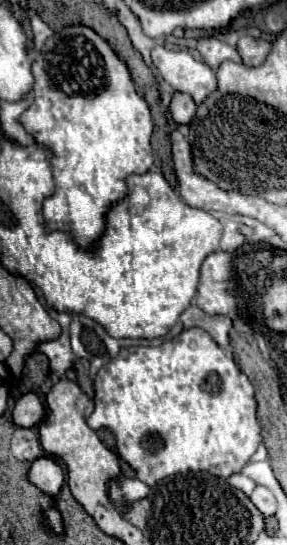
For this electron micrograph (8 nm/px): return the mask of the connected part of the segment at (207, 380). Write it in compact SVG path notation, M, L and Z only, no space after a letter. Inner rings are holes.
M189 328L159 346L121 348L119 356L95 376L95 410L87 418L87 424L93 430L109 428L117 438L119 456L149 486L161 478L191 470L215 470L217 476L227 478L239 472L261 444L261 426L257 422L253 394L253 384L237 368L235 360L205 330Z

